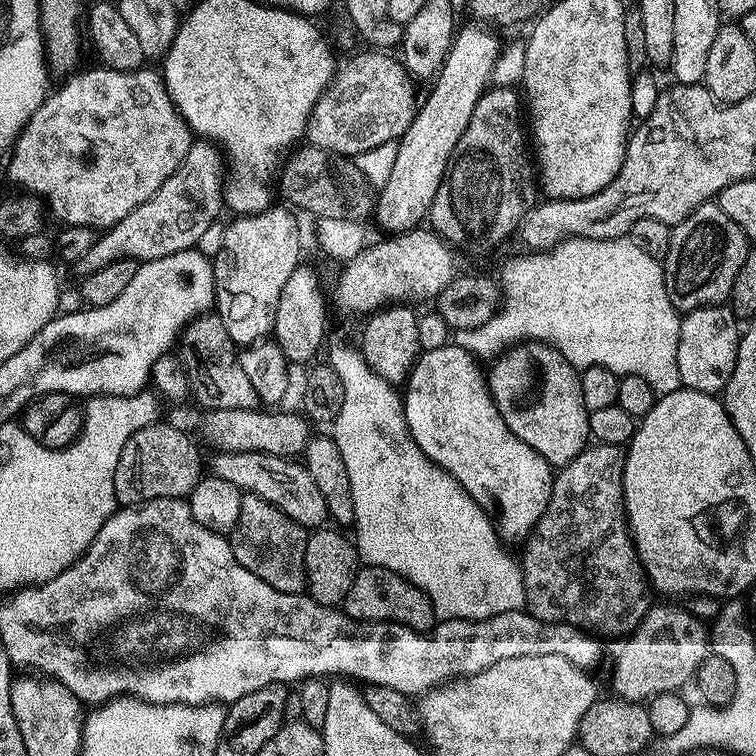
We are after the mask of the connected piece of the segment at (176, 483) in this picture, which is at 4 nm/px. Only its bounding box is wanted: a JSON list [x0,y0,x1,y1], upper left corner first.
[114,422,202,506]

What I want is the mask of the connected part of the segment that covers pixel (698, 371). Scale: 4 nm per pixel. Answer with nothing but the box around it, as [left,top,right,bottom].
[678,304,741,393]

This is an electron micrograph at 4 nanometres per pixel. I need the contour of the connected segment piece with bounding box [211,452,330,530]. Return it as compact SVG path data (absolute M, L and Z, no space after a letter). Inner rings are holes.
M221 452L215 457L211 471L218 478L226 478L241 493L261 496L278 510L282 510L294 522L298 522L305 530L323 528L329 523L326 498L322 498L322 490L314 486L314 478L310 478L303 463L286 456L275 456L265 452Z

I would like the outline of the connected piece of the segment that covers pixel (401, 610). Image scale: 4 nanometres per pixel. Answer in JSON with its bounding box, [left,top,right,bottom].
[342,567,438,633]

